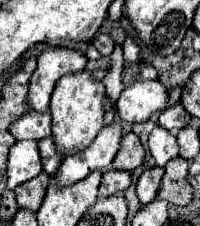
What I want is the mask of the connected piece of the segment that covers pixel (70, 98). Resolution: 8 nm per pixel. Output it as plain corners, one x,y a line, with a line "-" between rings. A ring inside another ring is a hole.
77,72
75,76
63,76
51,94
49,114
51,114
51,138
61,156
69,156
85,150
99,130
103,128
103,96
105,86
91,80
89,72

